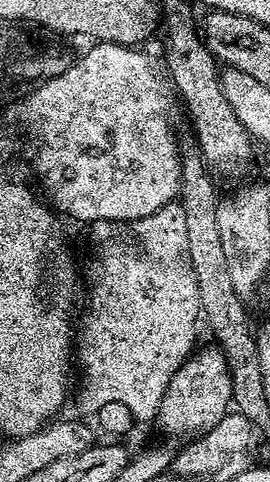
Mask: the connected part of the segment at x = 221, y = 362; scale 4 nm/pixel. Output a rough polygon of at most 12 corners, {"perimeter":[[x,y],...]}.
{"perimeter":[[210,344],[174,372],[154,422],[188,440],[232,405],[231,373]]}

